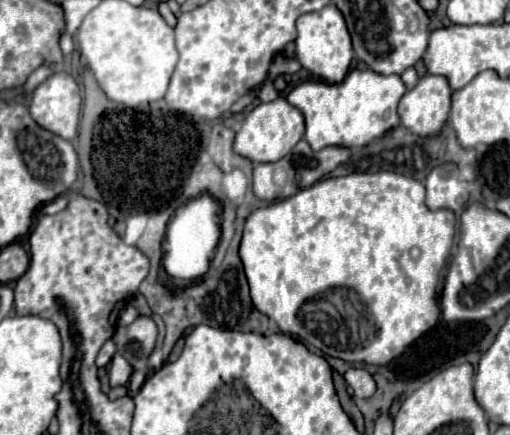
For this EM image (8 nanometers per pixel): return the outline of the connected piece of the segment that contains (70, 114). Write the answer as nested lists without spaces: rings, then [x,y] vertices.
[[[67,72],[51,74],[33,92],[29,112],[35,122],[53,134],[73,140],[77,136],[81,96],[79,86]]]

